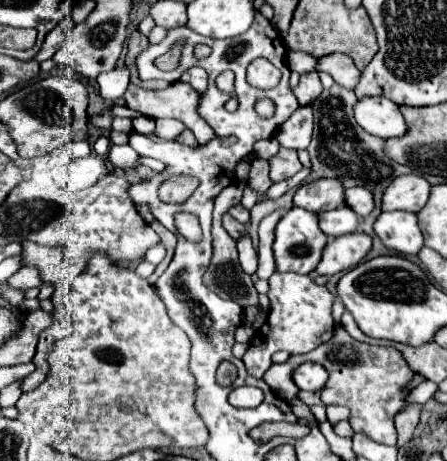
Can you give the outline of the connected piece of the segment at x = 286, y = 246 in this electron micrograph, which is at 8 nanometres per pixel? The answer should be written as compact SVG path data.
M293 207L293 209L287 211L287 215L277 223L277 229L275 229L273 253L275 253L277 271L293 271L293 273L309 275L311 271L317 269L325 245L327 245L327 235L319 229L317 213L311 213L311 211L301 209L301 207Z

